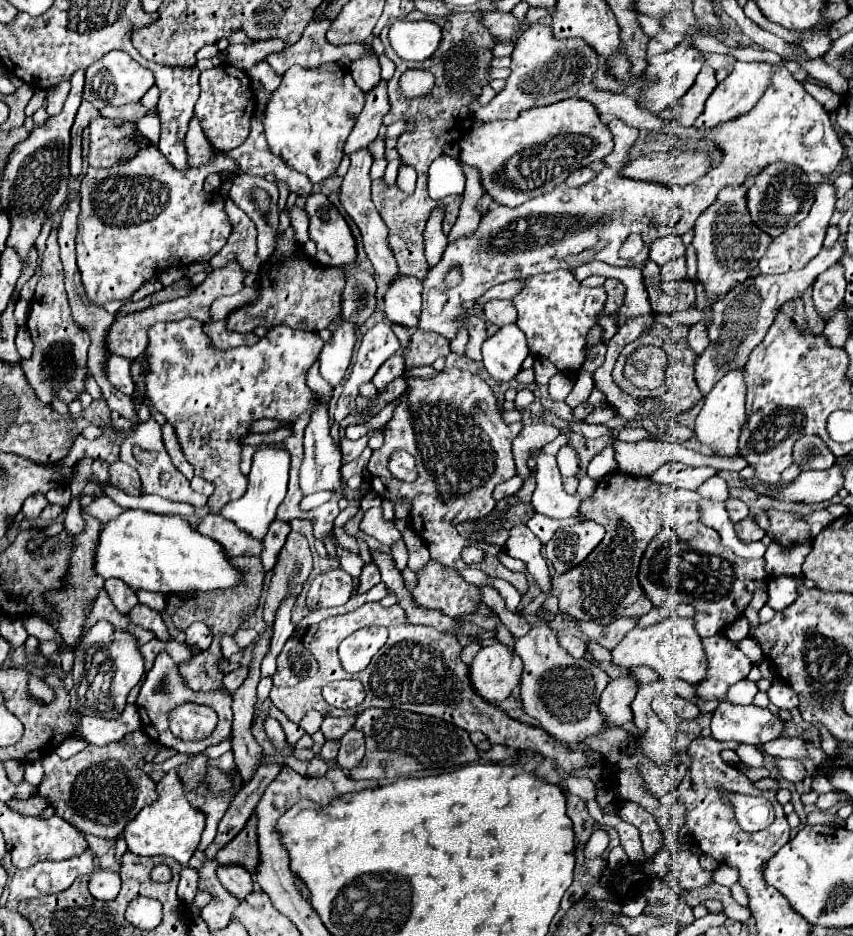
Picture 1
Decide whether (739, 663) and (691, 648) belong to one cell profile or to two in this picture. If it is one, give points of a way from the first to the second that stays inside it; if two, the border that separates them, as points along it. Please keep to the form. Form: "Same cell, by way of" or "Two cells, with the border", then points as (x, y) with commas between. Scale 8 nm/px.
Two cells, with the border (694, 685), (697, 685), (700, 681), (704, 680), (704, 677), (706, 677), (706, 671), (708, 666), (706, 652), (702, 643), (702, 638)

